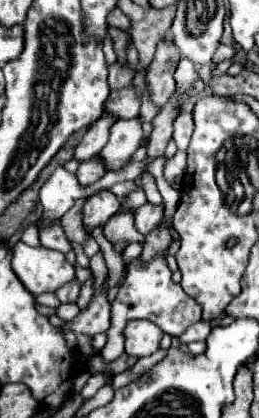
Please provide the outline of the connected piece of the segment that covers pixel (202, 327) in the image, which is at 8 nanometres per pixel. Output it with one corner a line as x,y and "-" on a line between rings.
201,320
201,322
197,322
185,330
185,334
181,336
181,342
189,344
193,340
205,340
209,336
211,328
213,328
213,320

